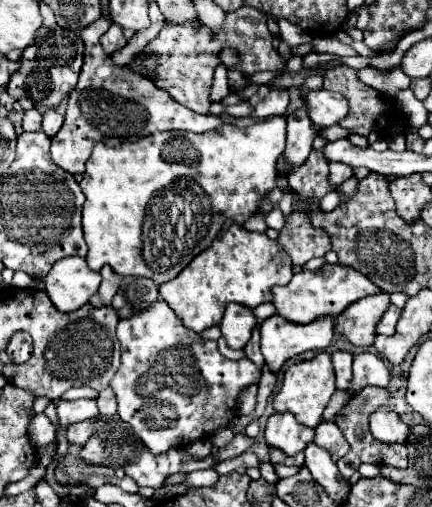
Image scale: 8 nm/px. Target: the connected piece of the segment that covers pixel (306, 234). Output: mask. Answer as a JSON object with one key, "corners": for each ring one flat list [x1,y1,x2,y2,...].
{"corners":[[300,205,300,209,292,209,292,215,286,219,284,229,280,231,278,243,286,249,296,269,312,257,324,257,332,249,328,235,308,225,304,205]]}

